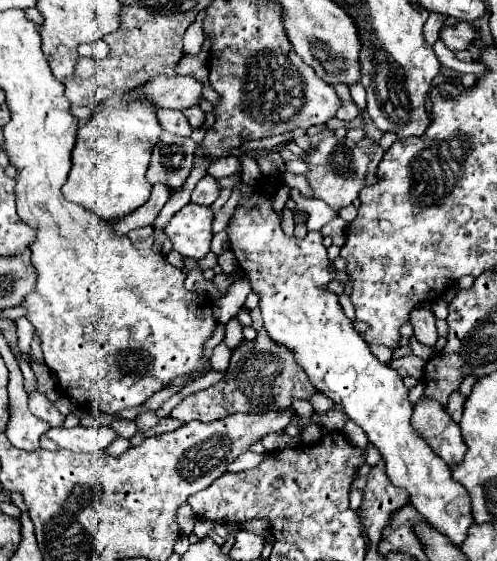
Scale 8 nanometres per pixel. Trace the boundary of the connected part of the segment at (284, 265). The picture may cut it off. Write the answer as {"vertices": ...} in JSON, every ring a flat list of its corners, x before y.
{"vertices":[[274,181,258,185,248,193,248,199,234,209,226,225,230,249,236,257,240,255,240,269,248,273,250,287,260,297,268,335,290,347,314,387,334,403,340,403,344,413,366,431,368,441,380,449,386,461,388,477,396,487,410,493,410,503,426,517,430,527,460,545,466,539,468,527,474,523,468,491,452,479,450,467,412,429,412,405,402,377,370,353,366,341,354,331,354,323,344,315,338,295,328,291,336,267,322,243,324,235,310,231,304,239,288,237,282,231,280,213,272,207,276,191,278,185,274,185]]}

